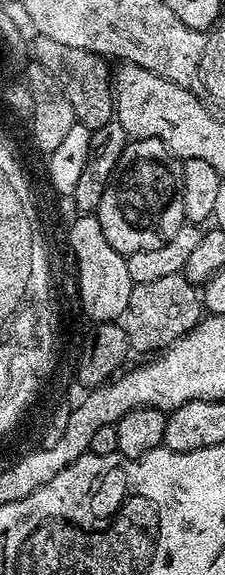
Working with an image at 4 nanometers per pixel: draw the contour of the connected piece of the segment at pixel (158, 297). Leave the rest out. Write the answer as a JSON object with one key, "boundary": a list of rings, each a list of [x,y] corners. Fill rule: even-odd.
{"boundary":[[[180,272],[164,276],[161,280],[149,280],[149,284],[134,283],[121,324],[125,328],[125,336],[129,336],[132,351],[158,351],[160,348],[171,347],[178,338],[184,338],[204,317],[205,307],[200,287]]]}

